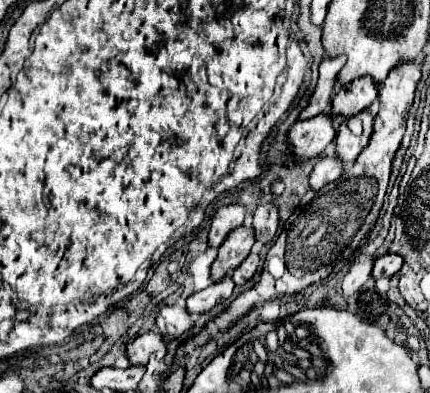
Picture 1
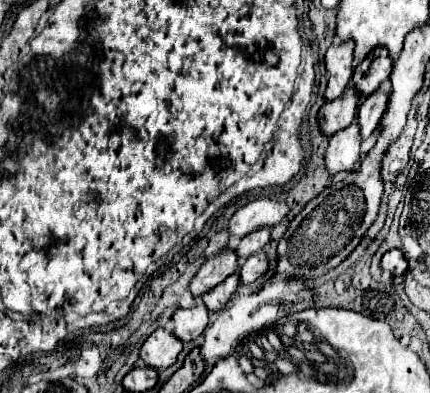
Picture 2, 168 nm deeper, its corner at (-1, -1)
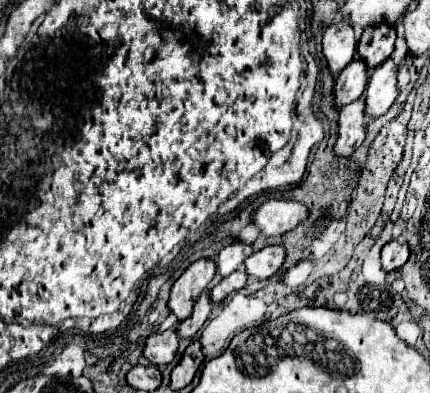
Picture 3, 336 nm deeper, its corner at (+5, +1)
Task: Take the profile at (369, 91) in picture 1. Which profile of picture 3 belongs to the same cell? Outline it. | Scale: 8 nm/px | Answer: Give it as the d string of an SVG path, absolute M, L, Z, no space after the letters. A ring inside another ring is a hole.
M381 23L375 27L365 27L359 39L359 55L365 59L369 69L375 69L383 63L395 49L395 29L389 23Z

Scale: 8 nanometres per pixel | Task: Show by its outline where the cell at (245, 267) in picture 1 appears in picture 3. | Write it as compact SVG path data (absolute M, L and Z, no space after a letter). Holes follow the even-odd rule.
M269 245L269 247L263 247L261 251L253 253L251 257L247 257L245 269L251 279L269 279L271 275L275 275L281 269L283 261L285 261L285 247Z

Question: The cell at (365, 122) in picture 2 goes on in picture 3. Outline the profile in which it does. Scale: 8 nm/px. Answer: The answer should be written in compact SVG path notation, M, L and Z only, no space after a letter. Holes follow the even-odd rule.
M389 57L379 67L375 67L369 77L369 85L365 91L365 103L367 103L365 113L369 117L381 117L395 103L397 95L399 95L397 65Z

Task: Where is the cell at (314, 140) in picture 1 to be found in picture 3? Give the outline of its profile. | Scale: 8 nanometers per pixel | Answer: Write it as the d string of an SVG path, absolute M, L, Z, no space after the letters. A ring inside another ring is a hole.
M355 57L337 77L335 91L333 91L337 105L343 107L353 99L357 101L363 95L367 81L369 81L369 69L361 57Z

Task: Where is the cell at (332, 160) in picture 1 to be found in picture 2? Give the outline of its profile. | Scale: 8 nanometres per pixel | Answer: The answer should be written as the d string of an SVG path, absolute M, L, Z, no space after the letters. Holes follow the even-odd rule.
M353 121L343 131L337 131L329 139L329 147L325 151L325 167L329 175L349 171L359 161L359 125Z

